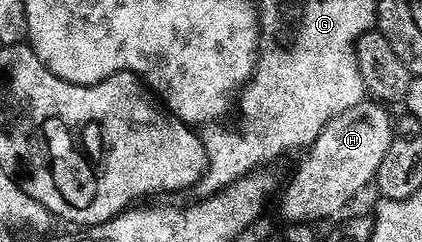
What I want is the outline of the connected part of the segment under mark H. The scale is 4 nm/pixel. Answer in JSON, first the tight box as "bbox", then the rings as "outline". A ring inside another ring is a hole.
{"bbox":[282,103,396,222],"outline":[[[363,103],[332,118],[314,146],[301,158],[302,166],[295,171],[282,197],[282,213],[287,222],[326,221],[344,212],[369,185],[371,188],[375,184],[380,163],[384,163],[384,155],[388,155],[396,136],[389,112],[385,104]]]}

